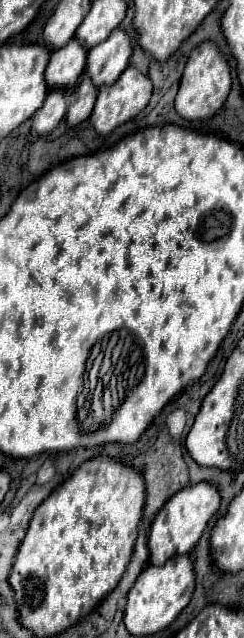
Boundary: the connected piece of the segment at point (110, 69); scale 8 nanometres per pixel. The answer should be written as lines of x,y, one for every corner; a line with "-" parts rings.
117,27
103,43
89,49
85,71
97,87
111,85
129,67
131,55
131,37

